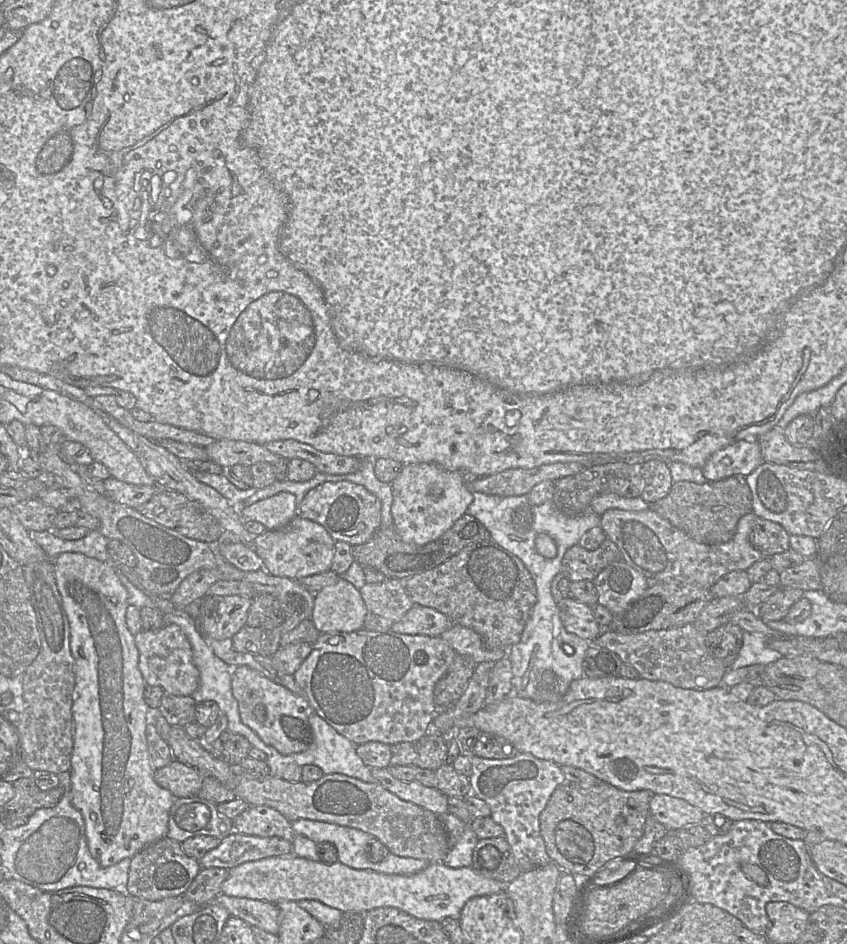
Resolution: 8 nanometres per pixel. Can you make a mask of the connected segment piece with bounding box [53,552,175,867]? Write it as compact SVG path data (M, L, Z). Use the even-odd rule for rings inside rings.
M64 552L53 560L53 564L56 585L69 621L70 648L74 658L75 688L72 704L74 743L70 769L72 783L71 801L84 818L90 854L101 866L108 867L120 862L124 858L131 858L146 845L166 837L169 811L175 797L170 791L160 787L154 779L155 769L151 764L146 740L146 726L150 722L150 708L144 700L144 690L147 684L138 667L139 653L136 648L135 637L126 625L125 615L129 606L128 592L118 577L117 568L112 562L103 562L77 552Z

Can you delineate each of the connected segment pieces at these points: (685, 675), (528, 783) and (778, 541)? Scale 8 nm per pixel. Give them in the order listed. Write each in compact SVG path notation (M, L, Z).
M693 623L663 630L651 630L639 634L620 634L613 631L602 633L594 642L617 654L623 663L635 668L639 676L646 680L665 681L676 687L697 691L719 687L727 668L716 659L706 646L706 634L700 632Z
M472 753L469 756L472 765L469 776L471 794L489 805L490 817L503 827L504 837L522 872L551 862L540 834L539 815L554 790L566 781L561 767L529 753L519 753L506 759L486 759Z
M759 517L750 535L750 543L763 557L771 557L790 549L789 538L789 533L781 525Z

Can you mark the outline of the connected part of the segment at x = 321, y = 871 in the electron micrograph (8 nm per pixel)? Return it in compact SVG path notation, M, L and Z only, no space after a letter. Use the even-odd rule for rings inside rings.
M285 855L248 861L230 869L227 879L221 885L221 892L228 896L273 904L282 900L316 900L342 912L368 912L376 908L392 907L419 919L440 922L446 917L458 920L468 900L505 891L508 884L486 878L471 867L451 868L444 863L432 863L412 875L399 875L354 869L340 862L326 864Z

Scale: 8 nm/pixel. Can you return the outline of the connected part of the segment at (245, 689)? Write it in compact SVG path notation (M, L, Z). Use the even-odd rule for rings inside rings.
M248 666L232 669L231 687L238 702L241 721L265 744L283 755L290 755L304 752L315 743L315 732L310 723L314 710L305 696L293 694Z

